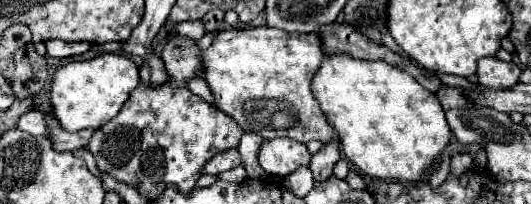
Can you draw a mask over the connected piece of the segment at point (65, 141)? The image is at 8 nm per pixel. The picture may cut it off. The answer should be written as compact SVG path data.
M55 119L47 121L47 135L53 141L57 151L75 151L75 149L85 147L87 141L91 139L91 133L95 133L95 131L83 129L77 133L67 133L67 131L63 131L63 127Z

